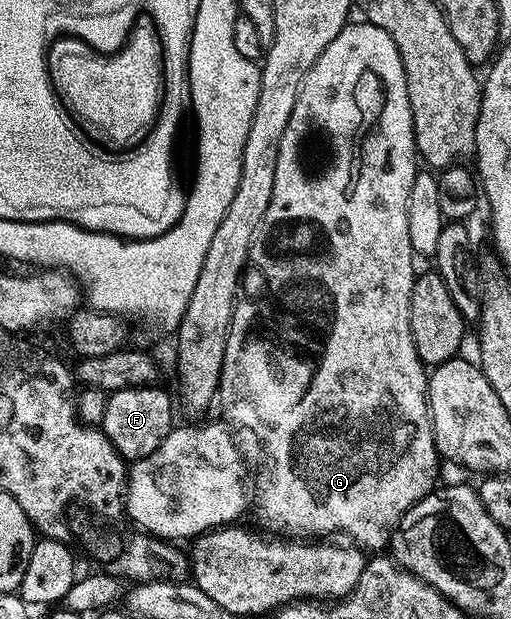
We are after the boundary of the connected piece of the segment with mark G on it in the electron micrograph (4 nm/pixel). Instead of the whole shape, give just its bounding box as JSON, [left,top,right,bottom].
[216,20,440,552]

